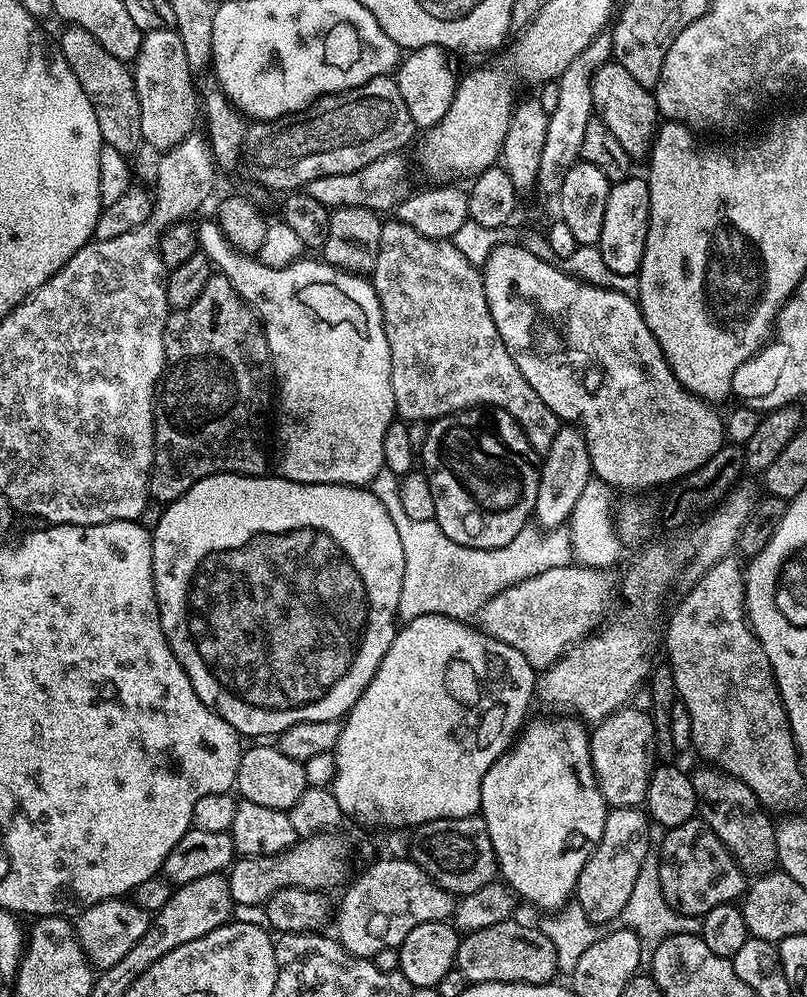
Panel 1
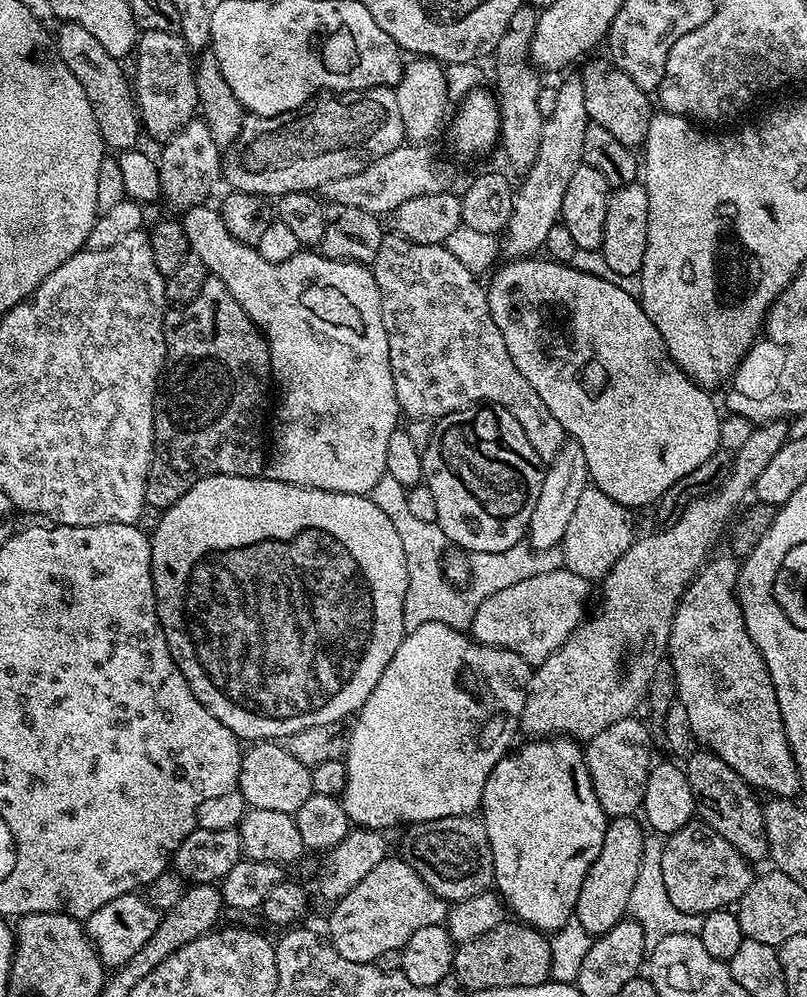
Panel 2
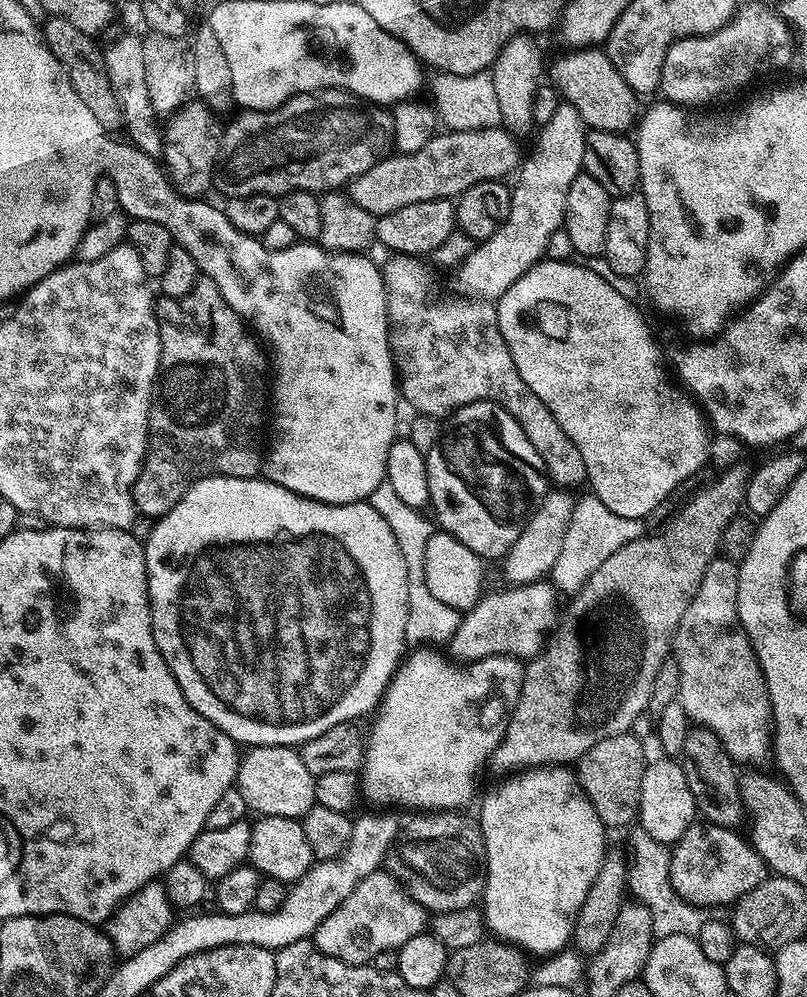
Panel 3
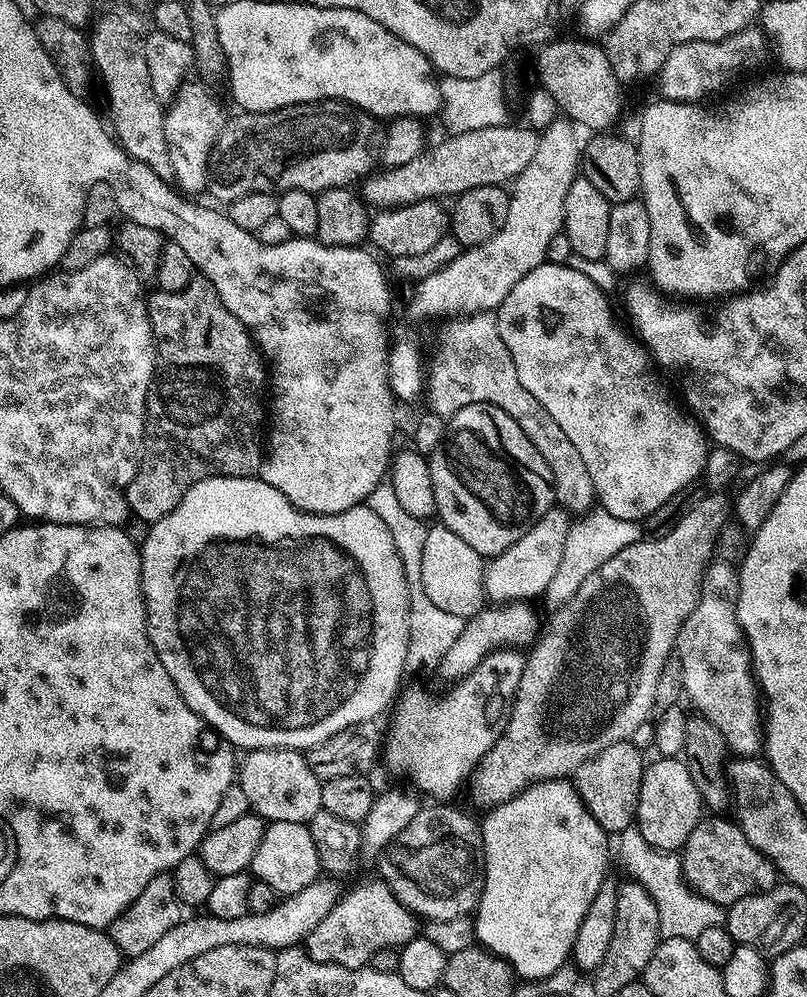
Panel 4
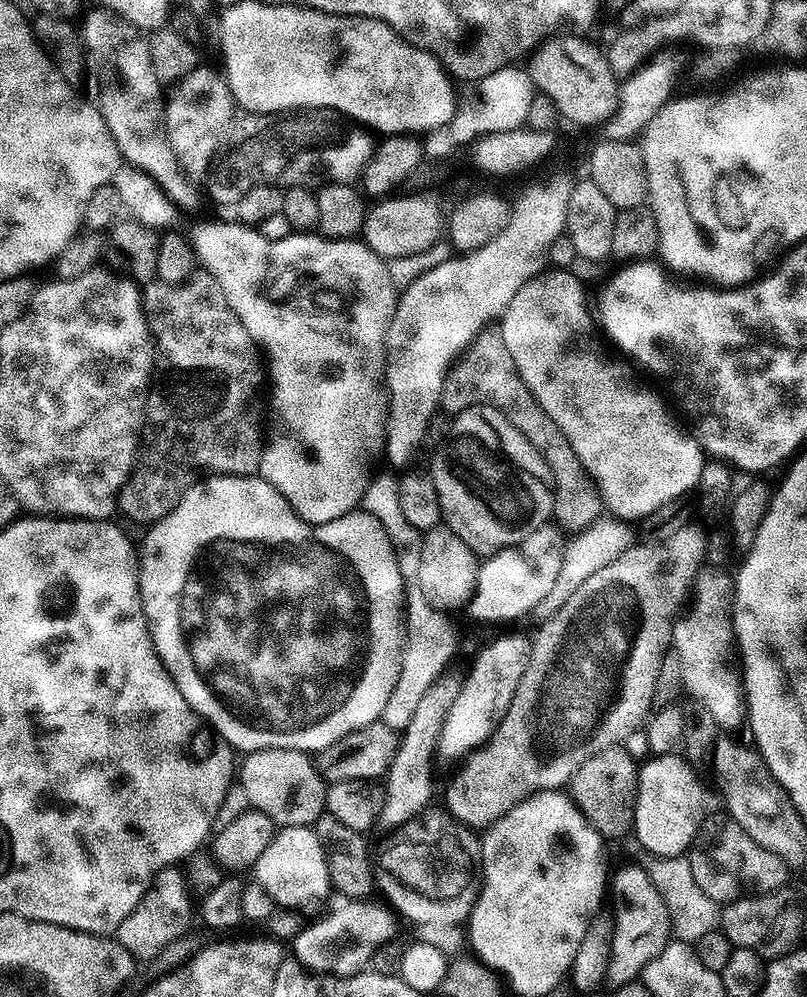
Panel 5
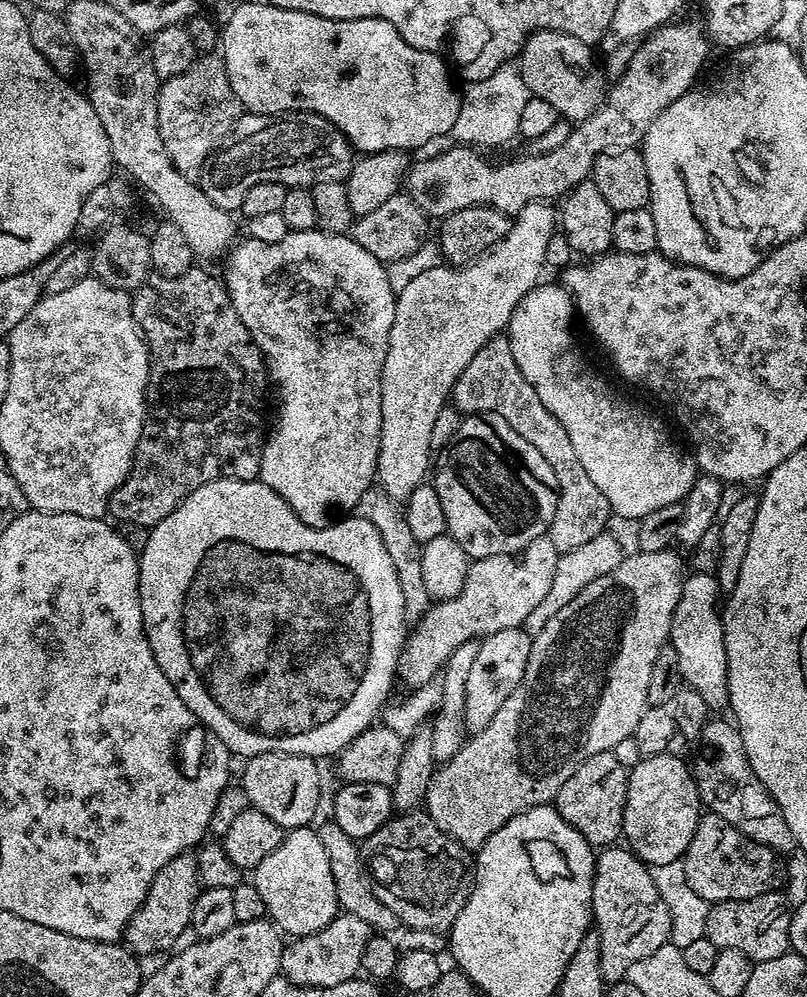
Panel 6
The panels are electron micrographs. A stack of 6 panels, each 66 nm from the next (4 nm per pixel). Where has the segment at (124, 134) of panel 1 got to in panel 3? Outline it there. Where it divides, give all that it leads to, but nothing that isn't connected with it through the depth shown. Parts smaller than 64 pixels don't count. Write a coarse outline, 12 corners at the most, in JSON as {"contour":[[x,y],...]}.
{"contour":[[66,18],[44,20],[44,47],[105,133],[124,115],[101,45]]}

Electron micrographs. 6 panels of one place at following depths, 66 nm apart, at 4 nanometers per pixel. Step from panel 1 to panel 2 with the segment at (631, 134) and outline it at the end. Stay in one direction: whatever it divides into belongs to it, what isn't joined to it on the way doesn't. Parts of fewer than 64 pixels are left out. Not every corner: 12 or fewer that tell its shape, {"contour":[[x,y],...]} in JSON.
{"contour":[[607,59],[582,73],[589,121],[639,149],[649,93]]}

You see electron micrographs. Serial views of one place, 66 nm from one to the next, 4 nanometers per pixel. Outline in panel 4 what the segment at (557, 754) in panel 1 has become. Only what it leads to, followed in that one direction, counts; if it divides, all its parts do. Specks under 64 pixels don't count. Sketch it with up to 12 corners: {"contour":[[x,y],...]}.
{"contour":[[571,779],[482,820],[476,940],[541,981],[608,872]]}

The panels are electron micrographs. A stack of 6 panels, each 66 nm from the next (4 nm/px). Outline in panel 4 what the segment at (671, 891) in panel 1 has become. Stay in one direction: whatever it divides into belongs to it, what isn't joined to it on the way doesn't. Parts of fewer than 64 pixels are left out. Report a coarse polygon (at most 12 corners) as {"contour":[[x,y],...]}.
{"contour":[[739,823],[696,825],[680,856],[693,892],[731,906],[777,883]]}

